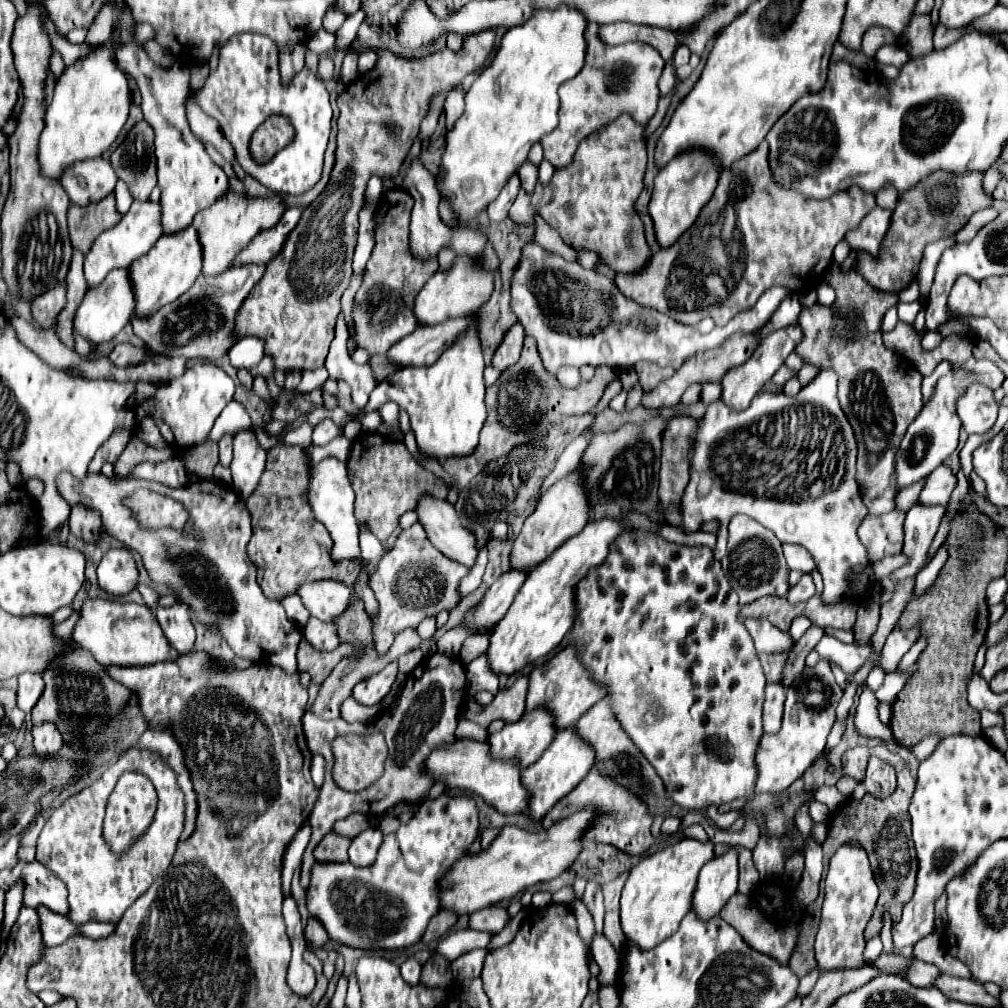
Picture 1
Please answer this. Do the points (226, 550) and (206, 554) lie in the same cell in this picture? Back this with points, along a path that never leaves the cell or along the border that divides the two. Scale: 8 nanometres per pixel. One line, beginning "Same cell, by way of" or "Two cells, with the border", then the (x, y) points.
Same cell, by way of (216, 553)

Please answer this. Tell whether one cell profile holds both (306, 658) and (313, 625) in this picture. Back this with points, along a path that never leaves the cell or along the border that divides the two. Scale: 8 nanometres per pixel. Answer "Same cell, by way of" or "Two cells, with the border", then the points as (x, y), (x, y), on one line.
Two cells, with the border (304, 638), (314, 649), (322, 651), (334, 651), (334, 649), (338, 648), (341, 643)

